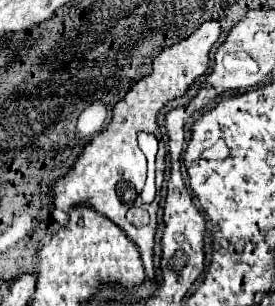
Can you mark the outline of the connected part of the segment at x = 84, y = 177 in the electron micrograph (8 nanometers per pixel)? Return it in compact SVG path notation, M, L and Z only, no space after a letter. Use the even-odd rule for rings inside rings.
M208 21L200 25L188 39L164 49L156 59L154 59L154 71L146 77L134 83L134 87L126 93L122 101L116 103L112 121L106 131L96 135L90 145L86 145L84 153L78 157L74 169L56 181L54 185L54 205L56 209L64 209L70 213L78 205L86 205L100 215L108 217L112 223L116 223L140 249L144 269L146 269L146 279L156 283L156 269L154 269L154 237L158 231L158 209L160 209L160 199L156 199L152 205L142 203L142 187L146 181L146 159L144 153L138 147L138 133L154 133L158 131L156 117L166 103L172 99L184 97L190 85L202 77L208 69L208 53L212 45L220 37L220 25L218 21ZM130 209L146 209L150 215L150 223L146 227L136 227L128 221L128 211Z

